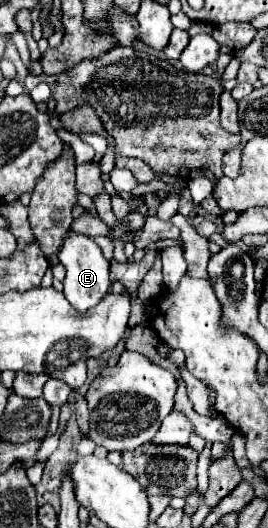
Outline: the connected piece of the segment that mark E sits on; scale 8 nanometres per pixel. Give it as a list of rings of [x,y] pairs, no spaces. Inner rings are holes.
[[[69,232],[69,236],[65,238],[61,252],[59,252],[59,260],[61,264],[67,268],[67,276],[63,280],[65,284],[65,298],[69,300],[69,304],[77,310],[77,312],[87,312],[89,308],[97,306],[101,302],[101,298],[107,294],[109,286],[111,286],[111,278],[109,278],[109,262],[103,258],[101,248],[85,234],[75,234]]]

